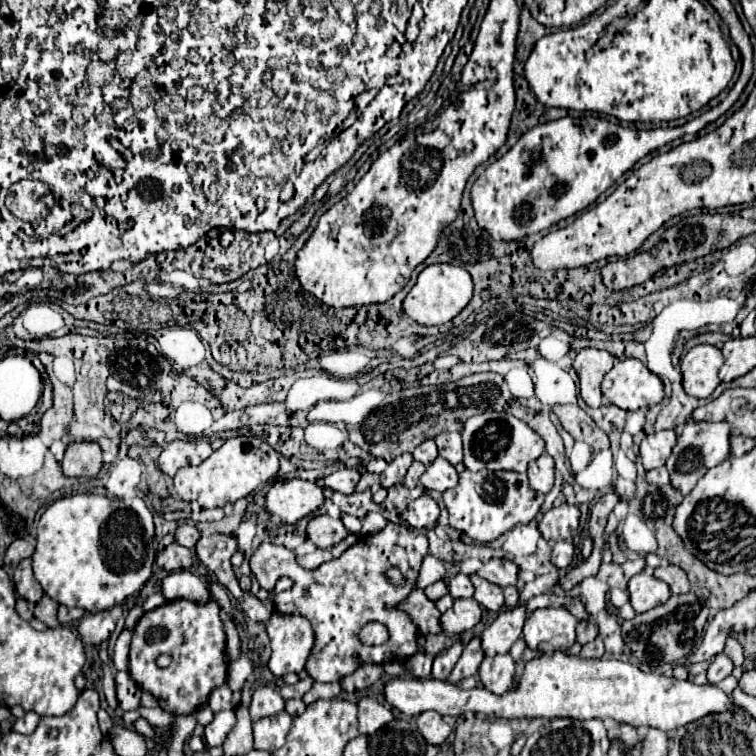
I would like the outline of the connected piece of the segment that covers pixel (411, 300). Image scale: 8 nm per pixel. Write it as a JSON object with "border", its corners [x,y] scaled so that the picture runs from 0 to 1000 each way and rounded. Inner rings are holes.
{"border":[[[566,351],[553,364],[550,377],[542,382],[532,401],[532,411],[550,425],[553,430],[585,430],[598,425],[624,396],[624,366],[616,356],[608,356],[603,351]]]}

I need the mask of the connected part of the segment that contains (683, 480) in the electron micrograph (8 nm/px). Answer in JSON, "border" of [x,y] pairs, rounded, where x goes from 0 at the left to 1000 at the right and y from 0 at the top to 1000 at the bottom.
{"border":[[[910,557],[905,573],[897,578],[894,594],[881,610],[881,620],[886,623],[886,639],[902,655],[910,655],[926,631],[934,628],[939,618],[947,618],[966,602],[966,567],[958,560],[918,560]]]}

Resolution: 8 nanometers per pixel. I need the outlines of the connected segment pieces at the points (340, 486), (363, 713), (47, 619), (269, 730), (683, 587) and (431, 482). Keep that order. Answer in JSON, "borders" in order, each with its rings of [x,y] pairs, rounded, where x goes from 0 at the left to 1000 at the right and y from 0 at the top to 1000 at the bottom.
{"borders":[[[[452,618],[434,631],[429,631],[429,642],[434,642],[442,649],[463,655],[468,652],[478,627],[471,620]]],[[[479,922],[474,927],[474,954],[479,972],[492,972],[497,964],[519,954],[519,948],[519,940],[492,922]]],[[[58,787],[45,806],[45,816],[53,819],[56,824],[61,824],[63,829],[77,829],[77,819],[74,819],[74,808],[77,808],[77,798],[69,795],[63,787]]],[[[376,940],[365,948],[349,948],[336,956],[336,991],[365,993],[376,985],[376,978],[386,962],[386,948]]],[[[876,745],[868,755],[865,755],[865,763],[868,766],[876,766],[878,771],[884,771],[884,776],[889,779],[889,784],[910,784],[913,782],[913,771],[910,771],[910,763],[907,758],[894,750],[894,747],[886,747],[886,745]]],[[[579,604],[566,620],[563,626],[558,628],[558,642],[569,649],[569,647],[577,647],[577,649],[590,649],[595,644],[603,644],[606,642],[606,626],[603,620],[585,604]]]]}

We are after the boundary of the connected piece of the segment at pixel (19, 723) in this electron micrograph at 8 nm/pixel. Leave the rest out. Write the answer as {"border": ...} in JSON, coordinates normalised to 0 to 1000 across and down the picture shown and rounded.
{"border":[[[40,940],[40,943],[34,943],[29,951],[21,951],[21,956],[19,956],[16,964],[21,964],[24,970],[34,970],[34,972],[40,972],[40,970],[48,964],[50,954],[53,954],[53,948],[50,948],[48,943]]]}

